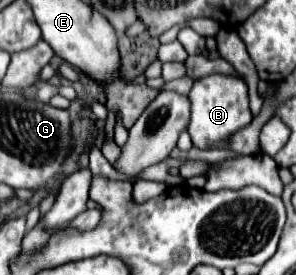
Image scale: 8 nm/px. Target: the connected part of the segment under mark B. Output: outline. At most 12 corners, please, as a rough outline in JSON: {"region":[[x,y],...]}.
{"region":[[195,80],[187,132],[215,150],[251,124],[247,84]]}

